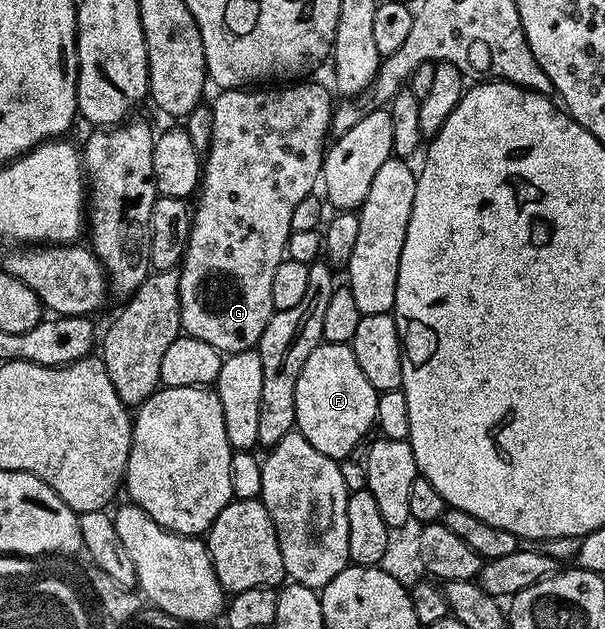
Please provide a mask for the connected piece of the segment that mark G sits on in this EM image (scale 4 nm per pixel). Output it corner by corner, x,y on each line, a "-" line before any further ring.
292,82
287,86
260,86
255,90
243,88
226,88
217,91
216,101
210,104
212,109
212,137
208,150
202,160
202,175
198,195
194,200
192,212
192,229
188,235
188,245
184,251
184,259
179,265
180,270
180,326
187,335
198,338
202,342
210,342
221,354
241,352
247,348
255,349
262,338
262,330
270,322
274,311
270,298
270,285
274,283
274,270
285,260
288,250
288,239
293,232
290,221
294,210
302,198
313,195
317,191
324,171
324,154
330,140
332,126
333,93
320,84
304,84
308,82

